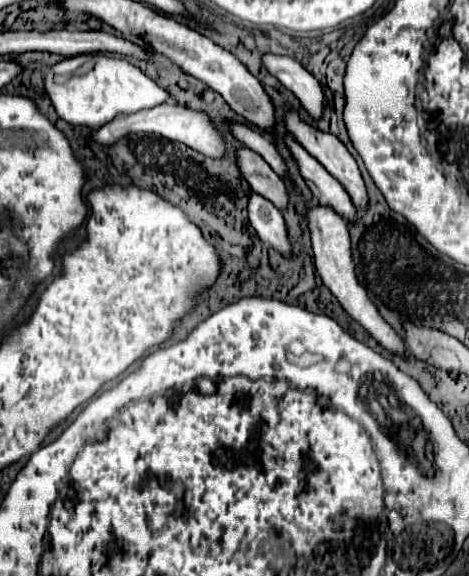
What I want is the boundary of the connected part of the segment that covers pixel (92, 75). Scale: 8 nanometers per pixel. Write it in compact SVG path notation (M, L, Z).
M107 55L67 57L45 71L43 83L57 115L71 125L101 127L119 113L137 113L159 103L171 103L167 91L151 81L141 69L131 65L127 59Z

